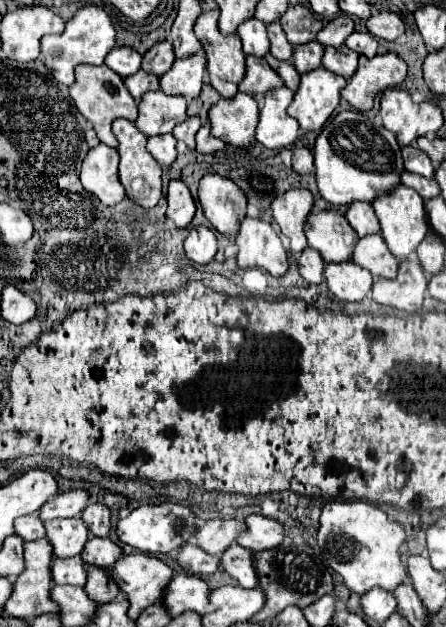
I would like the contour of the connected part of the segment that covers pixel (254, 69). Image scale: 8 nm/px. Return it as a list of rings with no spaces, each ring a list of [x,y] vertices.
[[[254,56],[246,58],[246,78],[238,86],[240,92],[250,94],[250,96],[266,94],[268,90],[274,90],[282,84],[284,84],[282,78],[278,78],[278,74],[274,74],[274,70],[270,70],[270,66],[264,58],[254,58]]]

